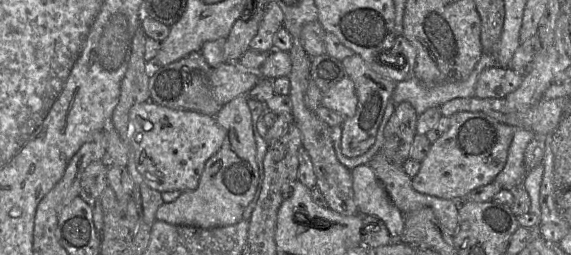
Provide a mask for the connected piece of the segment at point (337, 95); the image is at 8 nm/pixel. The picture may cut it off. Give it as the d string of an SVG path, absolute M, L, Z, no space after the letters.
M346 75L322 95L321 104L348 118L357 110L358 98L352 79Z

